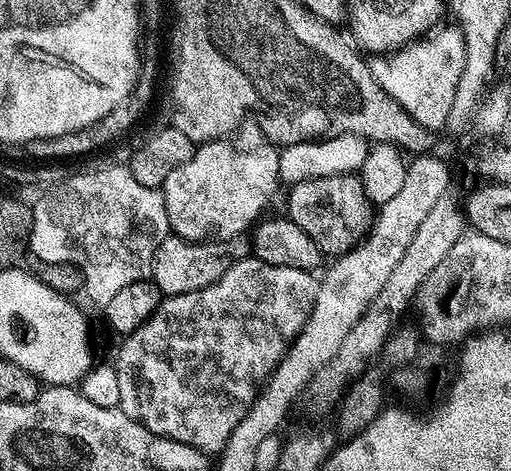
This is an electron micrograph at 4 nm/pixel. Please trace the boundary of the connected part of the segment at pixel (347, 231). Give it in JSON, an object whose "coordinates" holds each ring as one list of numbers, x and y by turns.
{"coordinates":[[358,175,309,178,305,182,290,185,288,192,291,193,287,196,286,215,297,222,297,226,301,226,301,230,305,230,313,242,317,242,324,257,338,258,368,235,373,219,373,205]]}

